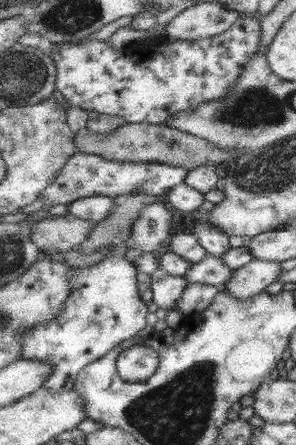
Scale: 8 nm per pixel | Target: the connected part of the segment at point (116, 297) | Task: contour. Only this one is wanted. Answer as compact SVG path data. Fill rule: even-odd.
M106 255L90 267L77 268L69 281L71 296L59 318L21 336L23 359L53 363L52 375L43 384L43 389L53 393L73 389L85 366L107 356L121 342L149 332L149 306L139 291L137 268L126 256Z

